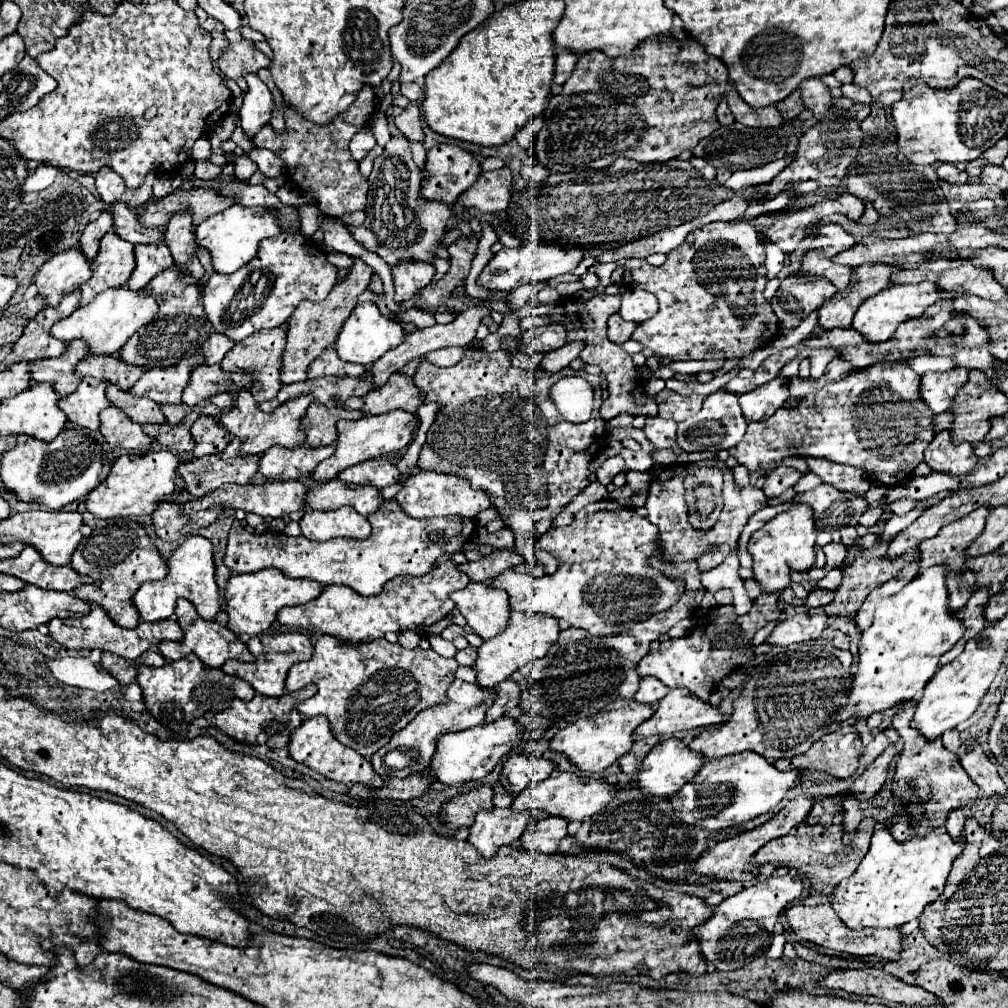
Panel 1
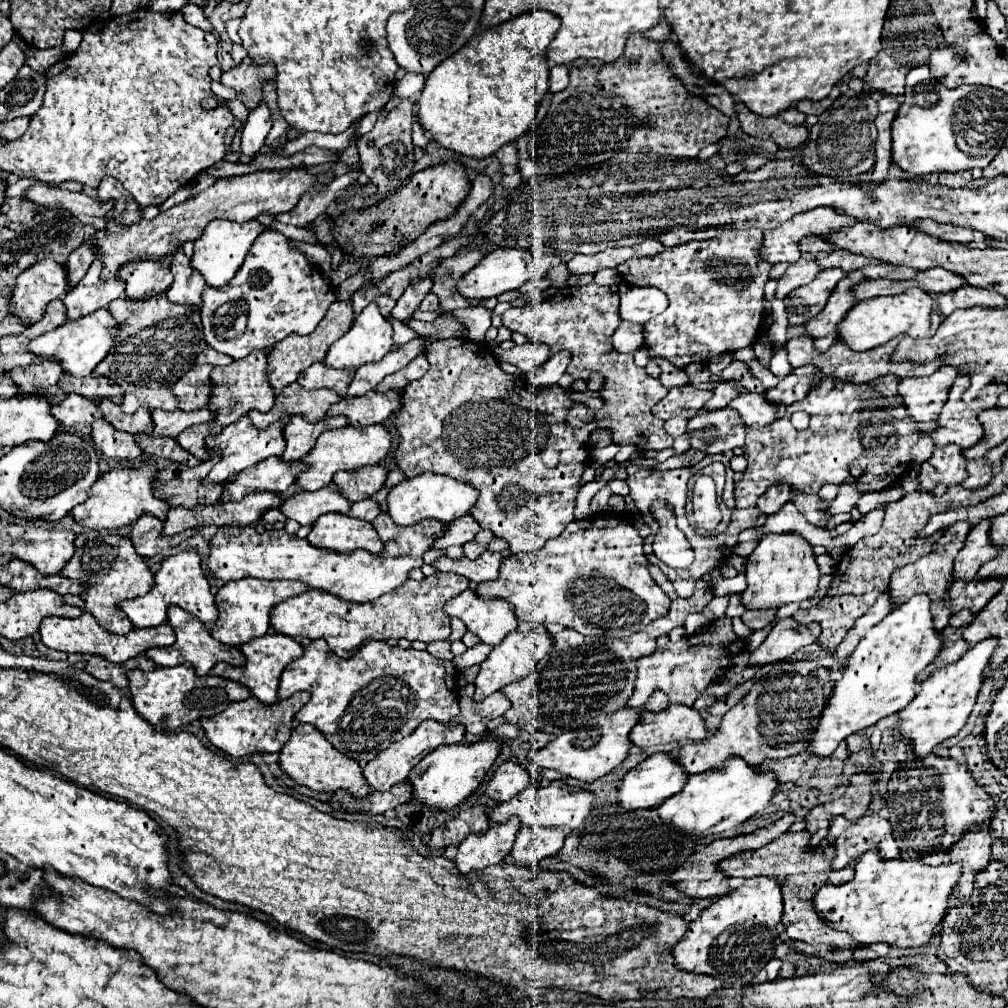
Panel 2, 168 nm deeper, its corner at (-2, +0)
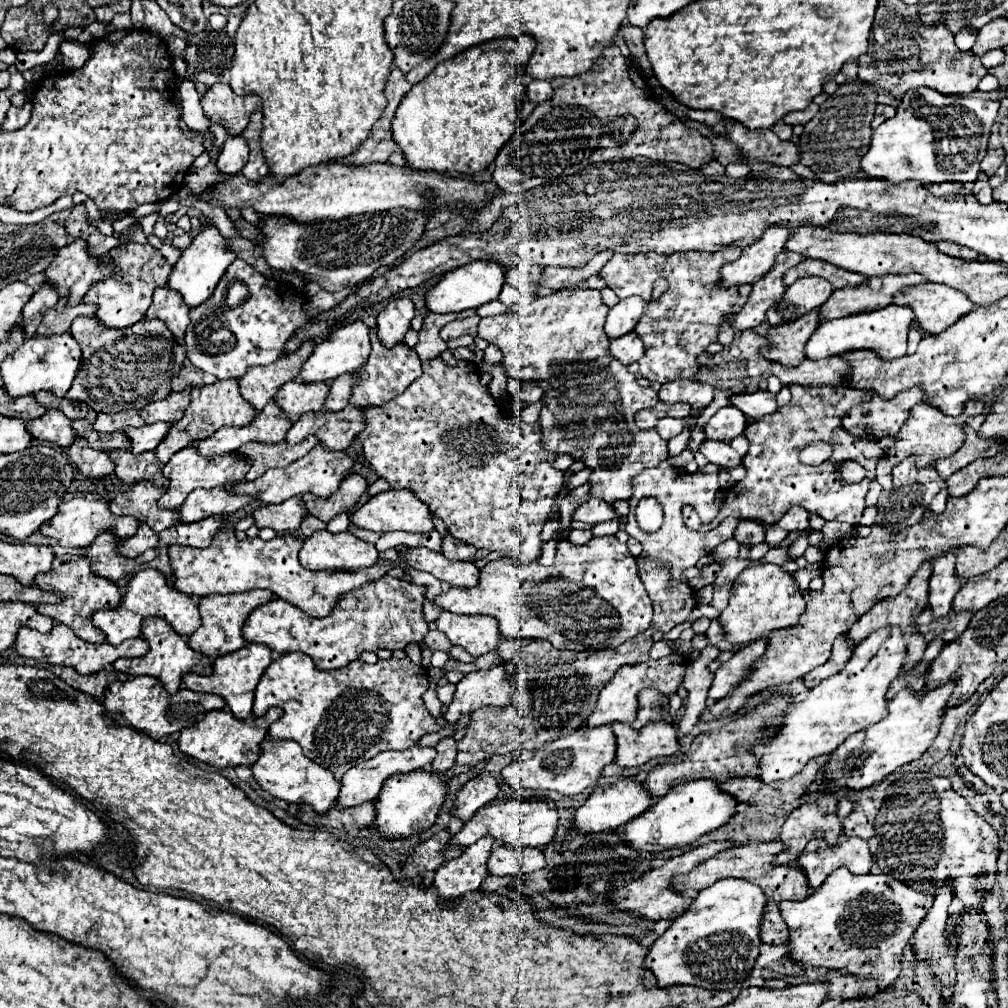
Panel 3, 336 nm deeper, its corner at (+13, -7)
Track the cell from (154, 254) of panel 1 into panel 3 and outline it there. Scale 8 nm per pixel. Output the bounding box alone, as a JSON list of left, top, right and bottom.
[84,242,172,328]

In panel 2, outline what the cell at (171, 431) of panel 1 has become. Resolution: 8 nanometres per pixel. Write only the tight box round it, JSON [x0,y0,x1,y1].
[135,433,193,465]

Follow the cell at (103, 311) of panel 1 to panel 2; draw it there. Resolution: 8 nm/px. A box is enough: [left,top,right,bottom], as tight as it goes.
[27,309,119,377]

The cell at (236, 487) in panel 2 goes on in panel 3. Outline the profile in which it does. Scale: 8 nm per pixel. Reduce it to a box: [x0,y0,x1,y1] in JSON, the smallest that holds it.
[180,488,254,522]

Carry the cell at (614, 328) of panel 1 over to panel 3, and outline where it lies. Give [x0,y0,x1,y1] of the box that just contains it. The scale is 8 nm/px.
[610,332,644,364]

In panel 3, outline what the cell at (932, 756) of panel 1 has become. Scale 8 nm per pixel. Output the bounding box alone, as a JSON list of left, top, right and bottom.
[876,778,998,934]

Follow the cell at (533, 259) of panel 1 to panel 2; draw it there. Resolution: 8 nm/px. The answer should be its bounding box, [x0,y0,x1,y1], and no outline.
[457,247,561,299]

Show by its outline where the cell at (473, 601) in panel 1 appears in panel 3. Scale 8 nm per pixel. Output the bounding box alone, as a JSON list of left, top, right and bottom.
[436,612,500,658]

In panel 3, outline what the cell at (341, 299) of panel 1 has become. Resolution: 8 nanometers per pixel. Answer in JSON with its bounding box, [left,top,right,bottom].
[238,340,316,410]

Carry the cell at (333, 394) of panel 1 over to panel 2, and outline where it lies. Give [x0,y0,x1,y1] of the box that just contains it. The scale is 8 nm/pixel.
[247,383,339,429]

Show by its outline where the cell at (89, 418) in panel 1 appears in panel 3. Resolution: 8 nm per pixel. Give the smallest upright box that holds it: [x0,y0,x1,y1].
[26,410,76,448]

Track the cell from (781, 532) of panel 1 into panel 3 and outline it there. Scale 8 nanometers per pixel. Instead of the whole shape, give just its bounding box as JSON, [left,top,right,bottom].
[718,562,806,644]

